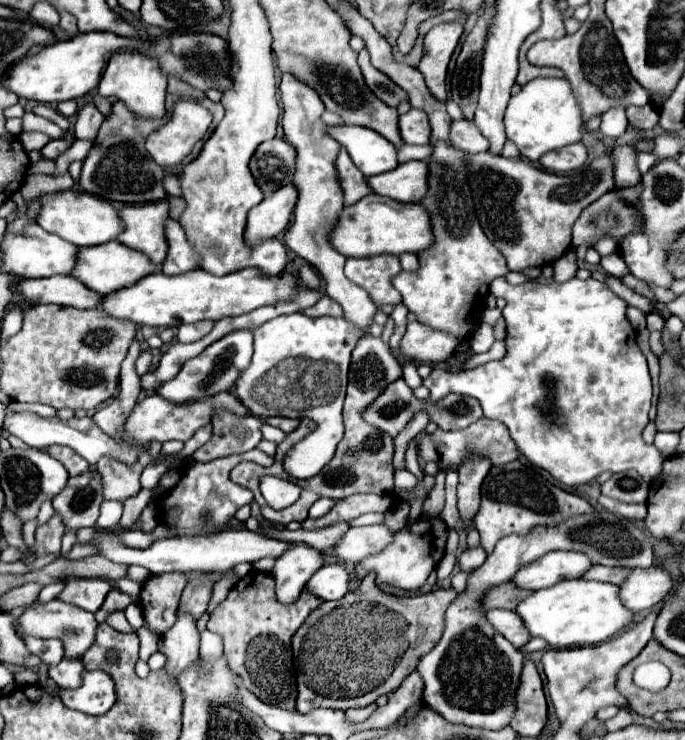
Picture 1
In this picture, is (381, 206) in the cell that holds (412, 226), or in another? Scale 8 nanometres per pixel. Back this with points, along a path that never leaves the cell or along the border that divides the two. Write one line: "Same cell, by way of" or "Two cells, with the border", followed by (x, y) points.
Same cell, by way of (396, 222)

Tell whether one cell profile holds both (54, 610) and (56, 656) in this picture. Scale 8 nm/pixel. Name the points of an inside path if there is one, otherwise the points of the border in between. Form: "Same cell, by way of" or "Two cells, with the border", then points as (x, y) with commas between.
Two cells, with the border (22, 637), (33, 636), (42, 639), (61, 639), (62, 644), (64, 644), (65, 648), (65, 656)

